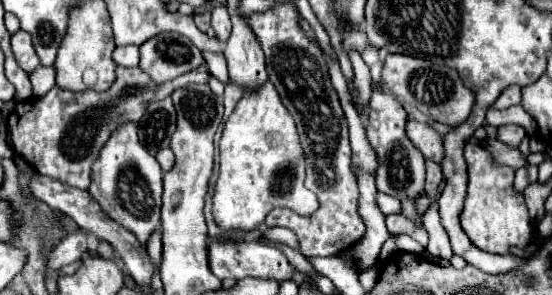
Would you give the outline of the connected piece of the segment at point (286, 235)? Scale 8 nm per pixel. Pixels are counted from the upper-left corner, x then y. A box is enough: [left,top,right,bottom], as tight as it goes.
[265,228,300,251]

